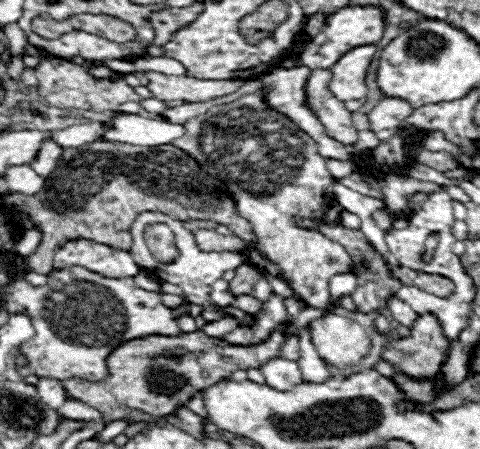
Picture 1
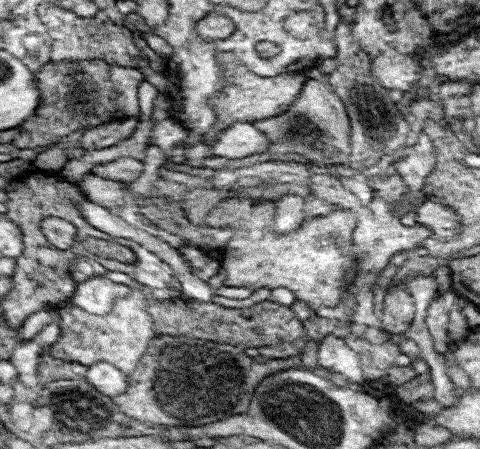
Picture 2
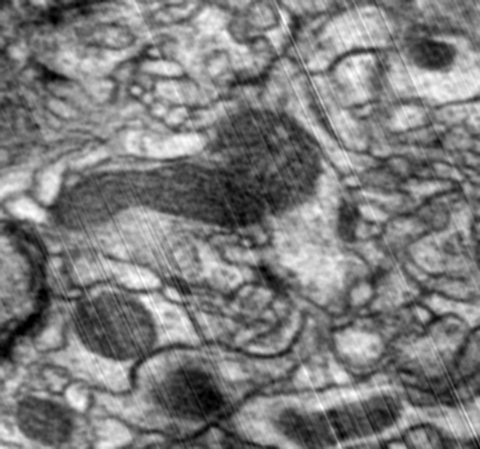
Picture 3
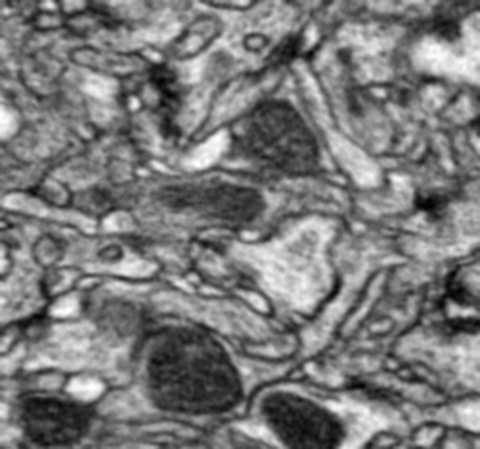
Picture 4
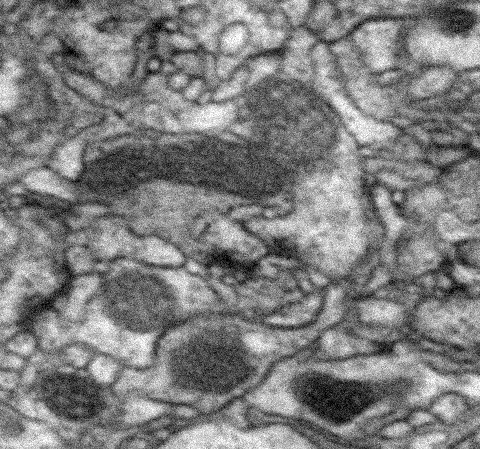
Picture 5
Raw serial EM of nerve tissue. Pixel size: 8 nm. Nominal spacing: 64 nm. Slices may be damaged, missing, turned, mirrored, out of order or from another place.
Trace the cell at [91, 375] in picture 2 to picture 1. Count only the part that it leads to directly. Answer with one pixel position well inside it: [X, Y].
[52, 391]

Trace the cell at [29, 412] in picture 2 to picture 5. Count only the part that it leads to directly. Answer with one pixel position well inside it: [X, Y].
[28, 375]

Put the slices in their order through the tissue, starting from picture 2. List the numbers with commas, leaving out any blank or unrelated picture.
2, 4, 5, 3, 1

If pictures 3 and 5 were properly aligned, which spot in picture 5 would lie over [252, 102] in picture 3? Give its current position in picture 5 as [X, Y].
[270, 73]

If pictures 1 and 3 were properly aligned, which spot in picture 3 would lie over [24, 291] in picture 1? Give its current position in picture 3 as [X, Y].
[57, 305]

